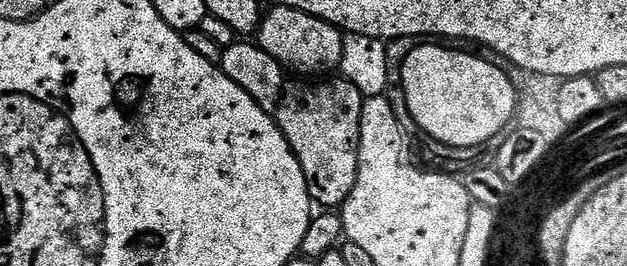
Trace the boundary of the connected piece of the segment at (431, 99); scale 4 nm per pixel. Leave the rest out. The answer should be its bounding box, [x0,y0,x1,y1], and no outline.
[400,44,518,150]

